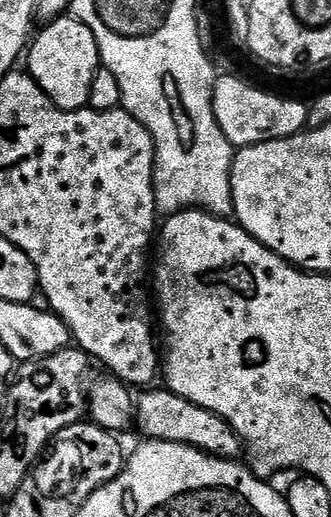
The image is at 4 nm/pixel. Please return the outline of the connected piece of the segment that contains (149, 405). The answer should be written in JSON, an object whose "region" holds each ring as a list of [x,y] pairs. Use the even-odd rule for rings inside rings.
{"region":[[[152,390],[141,391],[144,393],[136,400],[136,418],[134,421],[135,427],[137,429],[140,427],[140,432],[144,438],[185,444],[191,448],[208,452],[211,456],[236,458],[241,455],[240,439],[236,437],[236,431],[229,426],[227,420],[173,392],[167,390],[148,391]]]}

